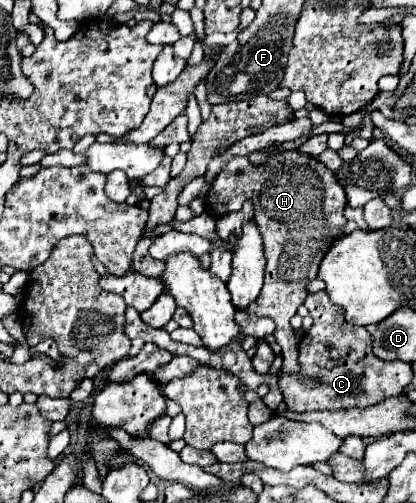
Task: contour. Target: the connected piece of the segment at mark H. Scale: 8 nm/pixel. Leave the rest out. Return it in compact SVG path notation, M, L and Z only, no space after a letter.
M267 147L265 151L269 153L269 161L267 161L267 165L261 165L261 167L253 167L253 165L249 163L247 157L233 157L233 159L227 163L227 167L215 177L215 181L213 181L213 185L211 185L211 191L209 191L207 199L205 199L205 213L213 215L213 217L221 217L221 215L225 215L225 213L239 211L241 205L245 203L245 199L253 199L253 205L255 205L255 217L253 217L253 219L255 219L257 227L261 229L261 235L263 235L263 241L265 241L265 259L267 259L267 267L265 267L265 285L263 285L259 297L257 297L251 305L247 305L247 309L243 309L243 311L247 311L249 315L269 317L269 319L275 321L275 325L277 325L275 337L277 337L277 343L283 347L283 367L281 367L281 375L295 375L295 373L301 373L301 371L299 371L299 361L297 361L297 341L299 341L299 339L295 337L295 333L293 333L289 321L291 321L291 317L297 313L297 307L303 305L303 301L305 301L305 297L307 297L307 289L305 289L305 287L307 287L307 283L309 283L311 279L317 277L317 269L319 269L319 263L321 263L323 255L325 255L327 249L333 245L333 241L335 241L339 235L343 235L343 227L345 227L345 223L347 223L347 219L343 217L343 207L347 205L347 199L345 199L343 187L335 181L335 173L333 173L331 169L327 169L323 163L319 163L317 159L307 157L307 155L299 153L299 151L275 151L275 147Z

